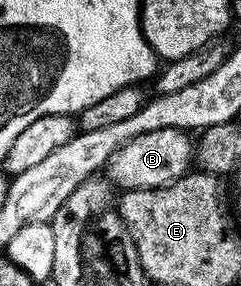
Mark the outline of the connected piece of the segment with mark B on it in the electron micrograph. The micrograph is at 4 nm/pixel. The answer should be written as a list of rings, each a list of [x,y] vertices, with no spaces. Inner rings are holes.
[[[158,128],[158,132],[134,136],[134,140],[122,144],[110,156],[106,167],[108,181],[121,191],[158,188],[177,182],[183,174],[189,173],[194,162],[194,142],[188,138],[191,137],[185,131],[174,128]]]

